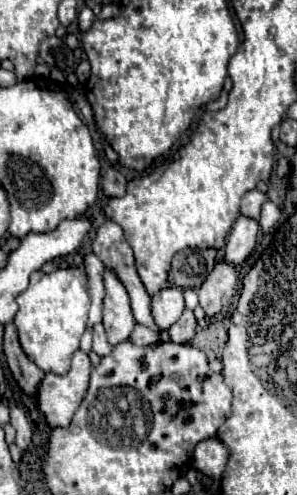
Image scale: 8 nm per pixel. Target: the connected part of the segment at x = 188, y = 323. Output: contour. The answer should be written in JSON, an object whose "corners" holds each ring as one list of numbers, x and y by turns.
{"corners":[[185,309,181,319,175,321,167,331,169,331,171,343,189,343,195,335,195,315,193,315,193,311]]}

